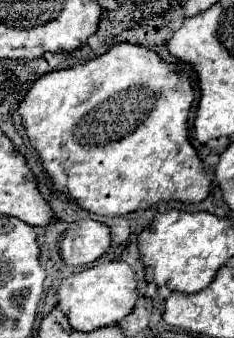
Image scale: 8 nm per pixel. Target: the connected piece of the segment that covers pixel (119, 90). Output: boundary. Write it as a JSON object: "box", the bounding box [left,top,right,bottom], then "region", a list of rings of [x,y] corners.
{"box":[17,43,211,217],"region":[[[117,43],[105,55],[37,79],[23,97],[17,113],[55,191],[71,197],[85,211],[121,217],[137,209],[149,209],[159,201],[199,203],[209,195],[211,183],[187,133],[187,117],[193,101],[195,93],[185,73],[159,59],[151,49]]]}

